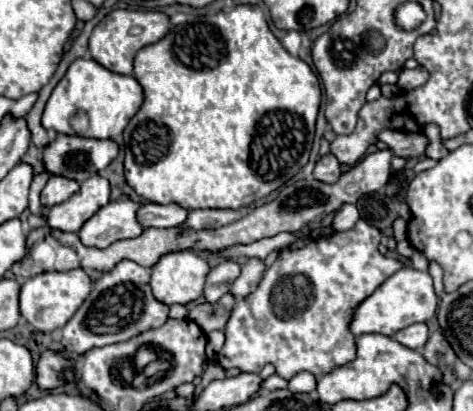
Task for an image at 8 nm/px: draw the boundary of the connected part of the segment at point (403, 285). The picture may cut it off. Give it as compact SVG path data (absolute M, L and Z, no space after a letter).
M402 267L392 277L388 277L358 309L356 319L352 319L350 331L358 337L364 333L382 333L394 335L396 331L412 325L412 323L426 323L434 317L438 307L438 297L432 287L432 277L428 271L416 271L412 267Z

